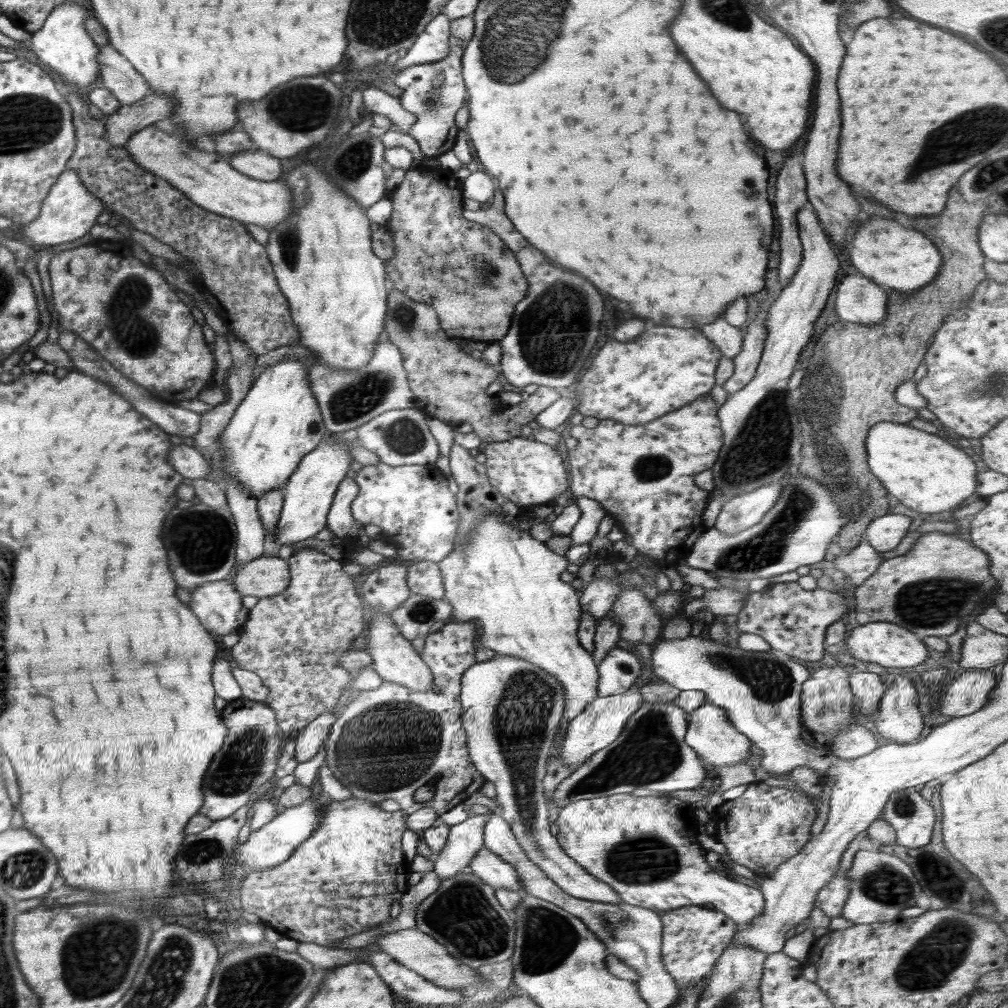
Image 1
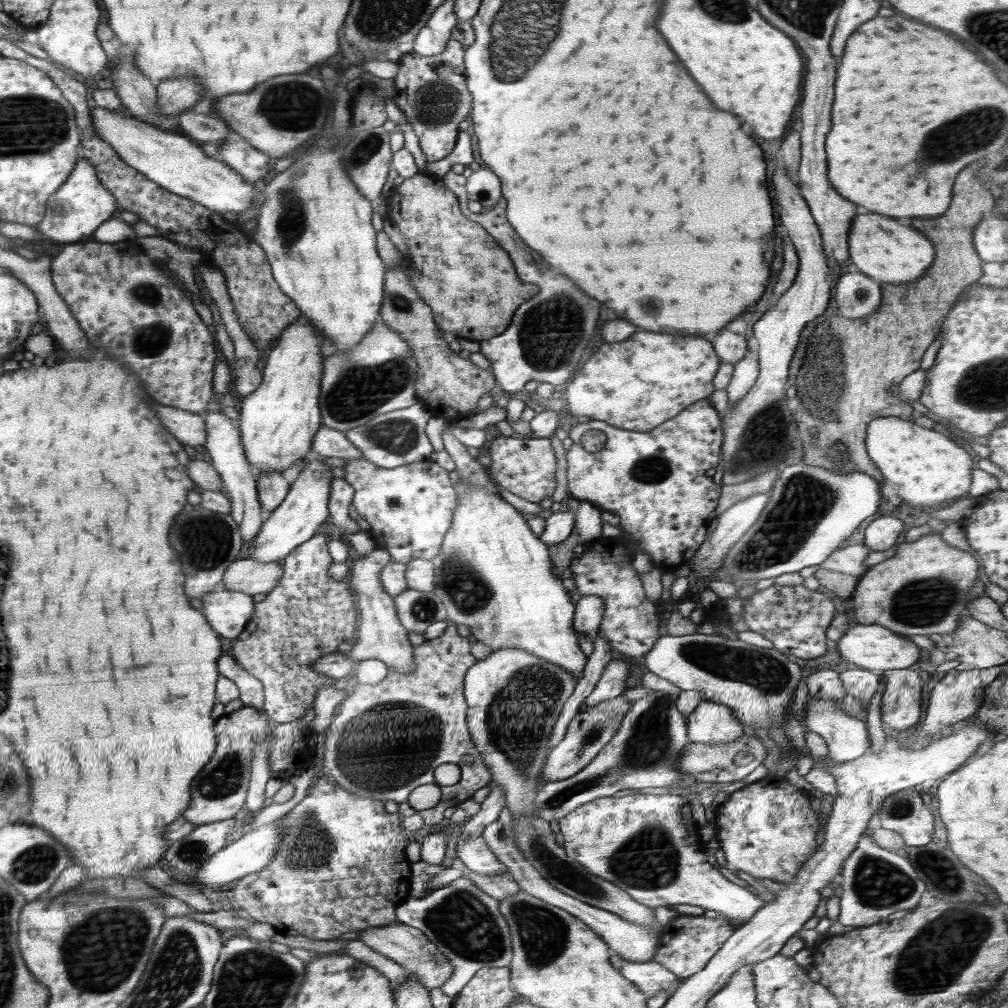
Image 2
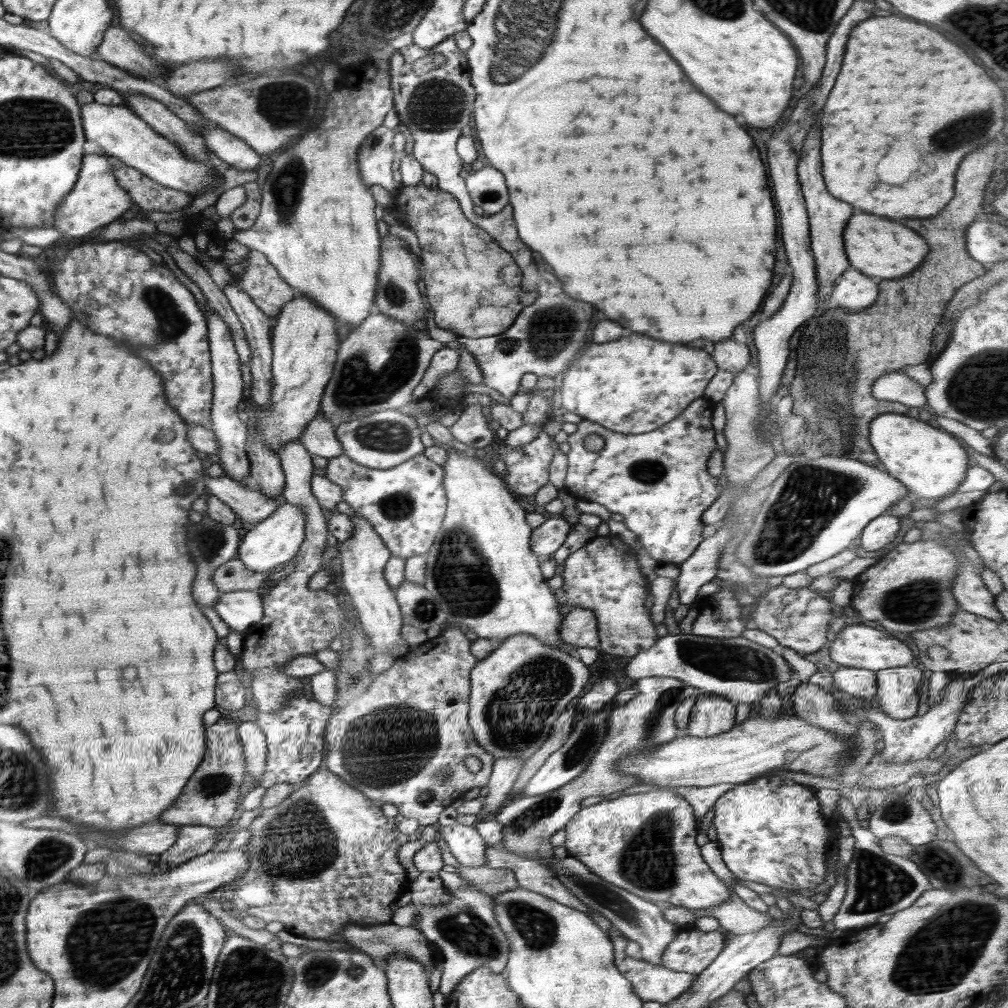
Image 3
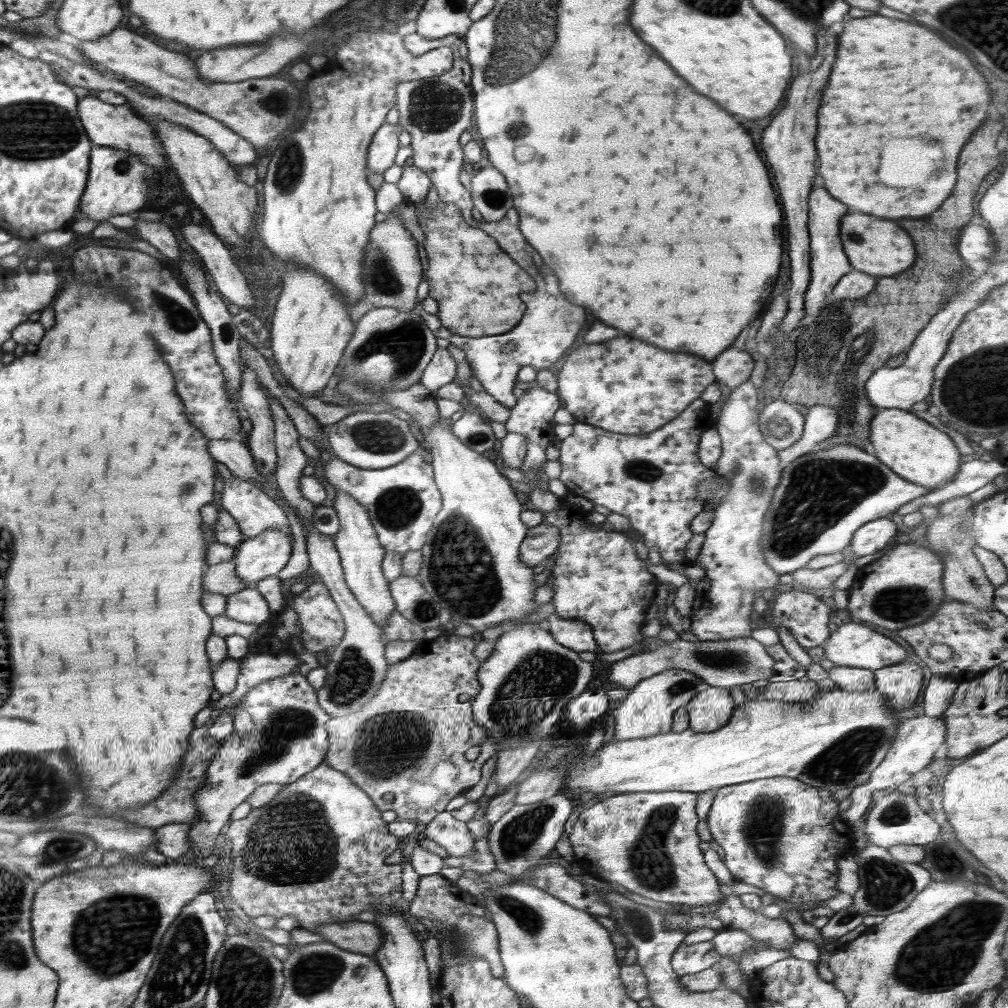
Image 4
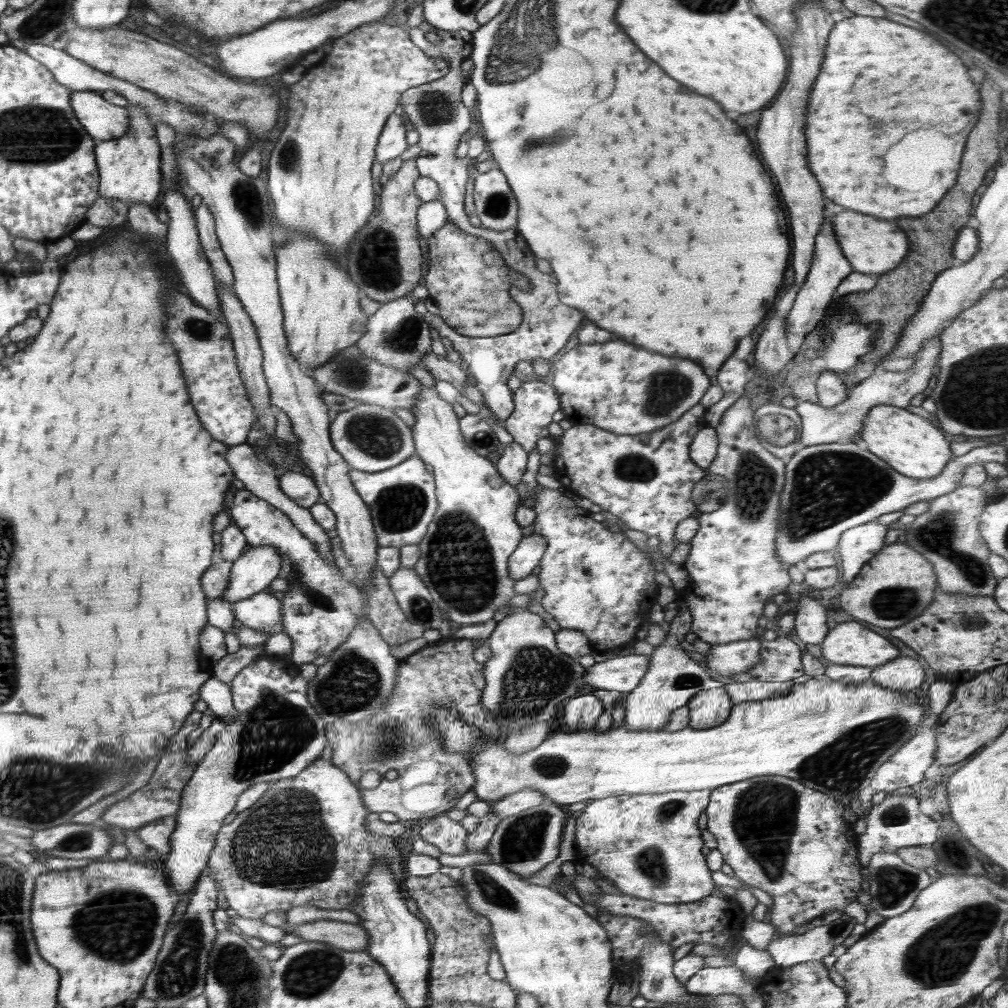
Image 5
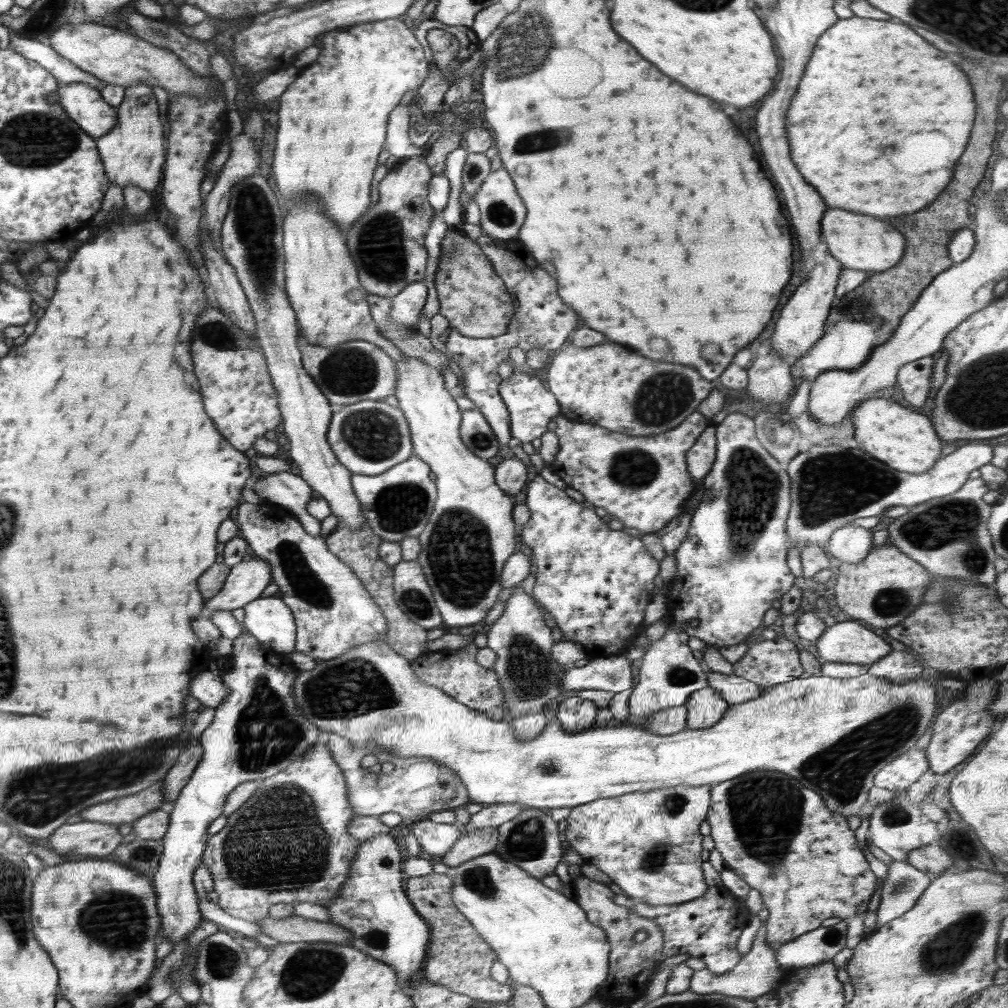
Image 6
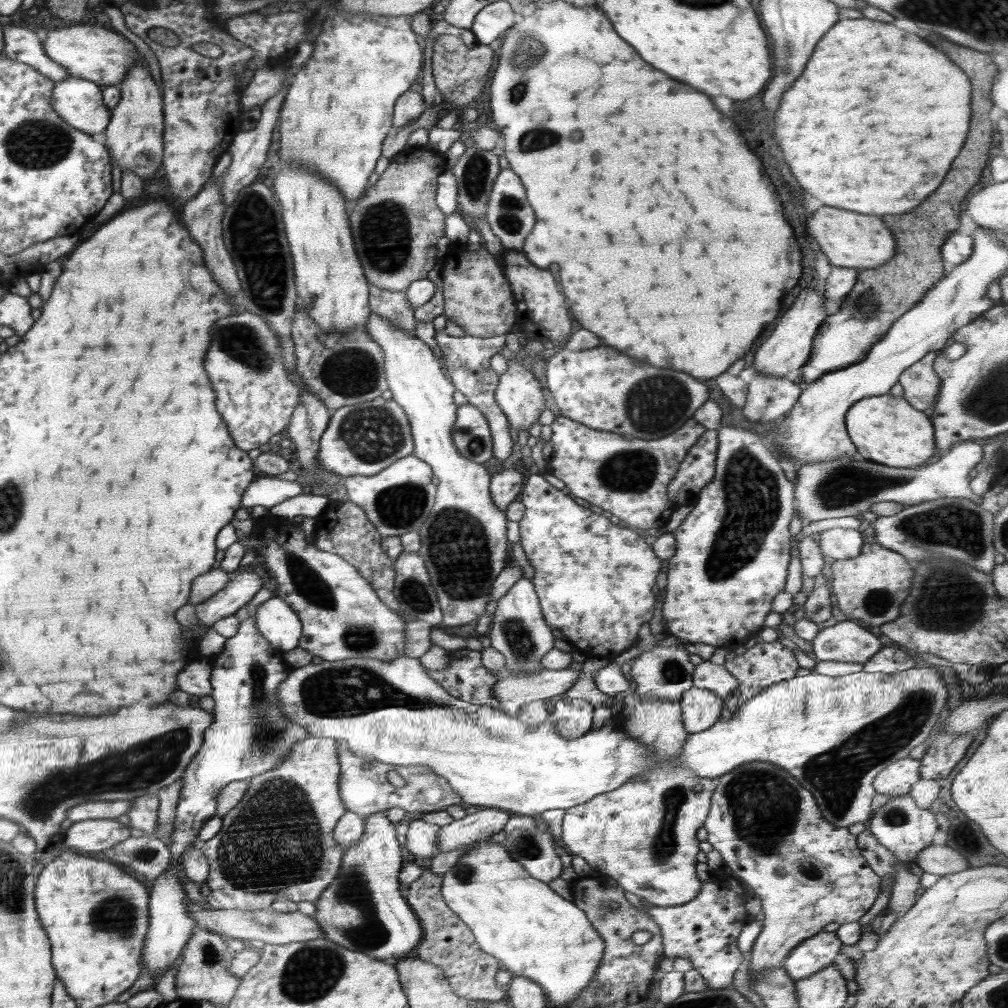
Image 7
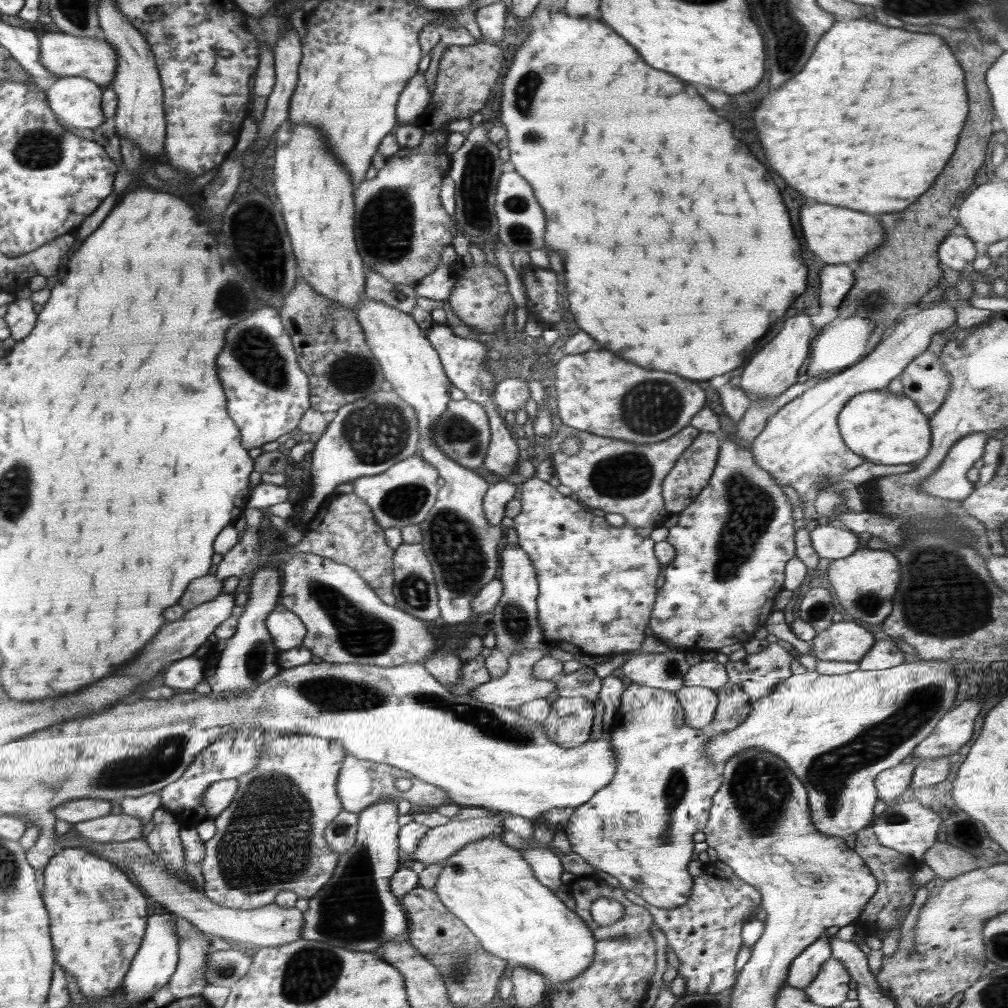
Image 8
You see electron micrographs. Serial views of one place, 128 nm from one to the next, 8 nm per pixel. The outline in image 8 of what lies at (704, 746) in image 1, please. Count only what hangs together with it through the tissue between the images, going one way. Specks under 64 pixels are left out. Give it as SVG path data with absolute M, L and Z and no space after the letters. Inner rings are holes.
M685 686L675 694L682 705L685 723L688 726L703 729L712 722L719 701L714 690Z

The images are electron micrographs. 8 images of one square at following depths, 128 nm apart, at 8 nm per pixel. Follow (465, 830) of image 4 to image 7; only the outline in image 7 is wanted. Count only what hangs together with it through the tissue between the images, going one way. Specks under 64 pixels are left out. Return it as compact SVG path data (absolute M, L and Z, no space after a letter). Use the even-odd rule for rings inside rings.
M421 818L410 819L406 833L406 844L404 846L416 856L416 858L434 857L440 850L438 833L440 826L423 822Z

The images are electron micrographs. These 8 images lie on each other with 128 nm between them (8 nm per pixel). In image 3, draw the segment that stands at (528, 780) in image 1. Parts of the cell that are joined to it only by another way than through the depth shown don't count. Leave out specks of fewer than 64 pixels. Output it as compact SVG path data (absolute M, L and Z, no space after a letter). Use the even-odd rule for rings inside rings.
M516 634L508 636L496 650L493 650L486 658L478 660L472 671L470 671L470 695L469 695L469 715L468 724L474 734L476 742L484 748L488 754L492 754L495 759L498 758L520 758L522 762L526 763L528 758L532 756L542 746L543 741L548 738L552 730L554 721L560 716L560 713L568 706L572 699L576 699L583 692L585 685L590 677L590 670L588 666L584 665L576 654L562 652L558 648L546 646L544 642L540 642L538 638L530 636L530 634ZM544 839L540 843L540 847L536 849L536 855L540 856L540 864L542 866L554 870L554 876L560 880L560 884L570 894L574 894L588 908L596 910L596 913L600 913L610 920L613 926L616 926L626 939L634 940L640 944L638 958L654 965L662 964L664 949L676 937L676 933L683 930L684 926L668 922L664 918L664 912L656 904L602 879L601 876L594 874L585 864L576 860L576 858L567 856L565 859L556 860L554 857L554 847L552 847L548 839Z

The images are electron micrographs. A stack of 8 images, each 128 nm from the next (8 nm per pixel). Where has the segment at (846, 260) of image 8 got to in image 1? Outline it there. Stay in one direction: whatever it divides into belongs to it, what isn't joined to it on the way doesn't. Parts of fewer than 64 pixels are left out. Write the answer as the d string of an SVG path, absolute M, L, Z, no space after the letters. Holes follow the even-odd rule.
M872 218L868 224L860 226L856 232L854 240L850 246L850 260L856 266L858 272L874 280L876 284L888 286L888 290L912 292L928 282L932 282L942 266L942 255L924 234L906 230L894 220L884 220L884 218Z

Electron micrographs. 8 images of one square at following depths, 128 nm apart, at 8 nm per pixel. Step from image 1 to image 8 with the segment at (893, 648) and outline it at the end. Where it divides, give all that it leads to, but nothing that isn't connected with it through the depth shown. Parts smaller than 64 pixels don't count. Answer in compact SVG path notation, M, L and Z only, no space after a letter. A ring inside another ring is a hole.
M839 621L817 633L810 642L812 655L820 661L857 663L876 639L855 621Z

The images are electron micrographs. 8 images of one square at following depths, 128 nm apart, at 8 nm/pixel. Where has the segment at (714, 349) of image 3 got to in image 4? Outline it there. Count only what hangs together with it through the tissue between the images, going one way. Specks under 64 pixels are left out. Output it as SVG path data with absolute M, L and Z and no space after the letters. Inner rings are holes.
M734 346L720 352L710 363L715 380L726 384L731 390L748 381L754 368L754 359L749 351L746 348L736 349Z

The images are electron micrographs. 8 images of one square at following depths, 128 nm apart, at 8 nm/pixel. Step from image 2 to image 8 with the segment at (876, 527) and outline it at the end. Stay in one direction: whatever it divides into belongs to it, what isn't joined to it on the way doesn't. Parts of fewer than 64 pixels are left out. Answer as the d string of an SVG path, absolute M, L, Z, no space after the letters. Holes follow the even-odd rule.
M818 525L810 532L812 547L820 558L831 561L847 558L859 549L858 535L850 529Z

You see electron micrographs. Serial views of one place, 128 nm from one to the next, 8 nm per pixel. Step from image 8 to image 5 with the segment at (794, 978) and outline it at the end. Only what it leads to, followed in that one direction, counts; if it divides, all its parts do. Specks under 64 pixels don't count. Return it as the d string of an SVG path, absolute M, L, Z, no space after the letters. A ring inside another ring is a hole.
M843 912L833 923L811 926L803 934L772 939L768 943L767 951L772 955L773 965L781 968L808 961L820 961L850 936L854 926L856 919Z

